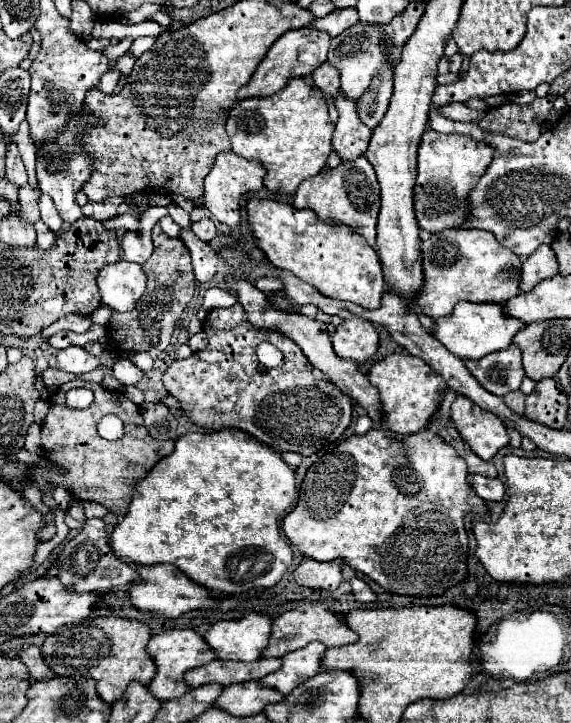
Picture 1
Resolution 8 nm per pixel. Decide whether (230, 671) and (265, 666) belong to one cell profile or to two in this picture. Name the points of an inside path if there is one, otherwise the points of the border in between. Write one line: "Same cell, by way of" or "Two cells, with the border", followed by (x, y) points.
Same cell, by way of (247, 667)

